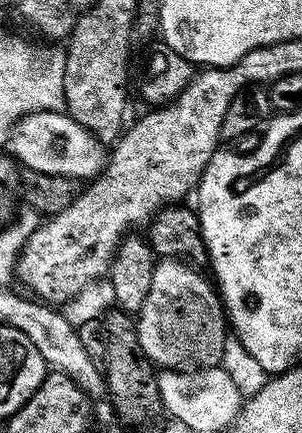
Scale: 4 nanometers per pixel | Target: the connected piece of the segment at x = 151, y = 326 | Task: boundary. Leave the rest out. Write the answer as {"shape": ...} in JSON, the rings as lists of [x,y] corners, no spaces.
{"shape":[[[184,258],[154,262],[151,289],[135,319],[142,354],[161,369],[192,371],[216,367],[225,355],[227,316],[220,294],[193,267],[196,266]]]}

